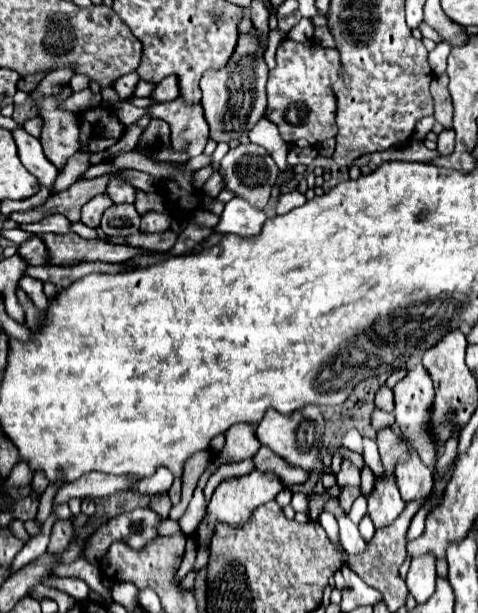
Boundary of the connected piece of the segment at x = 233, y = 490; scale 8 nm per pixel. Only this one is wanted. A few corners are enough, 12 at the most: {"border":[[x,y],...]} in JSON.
{"border":[[253,470],[215,490],[201,522],[207,546],[217,522],[243,524],[275,500],[285,484],[275,472]]}

